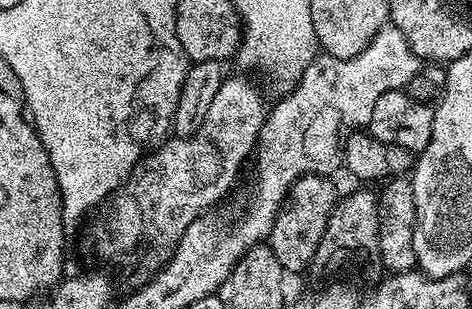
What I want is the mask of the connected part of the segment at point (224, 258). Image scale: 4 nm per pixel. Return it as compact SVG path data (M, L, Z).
M387 24L381 31L374 36L371 44L367 44L367 48L363 48L363 52L359 52L359 56L351 56L350 58L330 58L328 56L318 56L313 59L313 63L302 72L301 77L296 79L293 94L289 94L286 98L281 98L277 103L272 103L271 109L268 111L265 123L261 129L261 135L257 137L257 144L255 147L255 159L257 158L257 191L249 198L249 207L245 210L245 219L242 222L237 222L227 226L225 223L208 222L208 217L202 216L196 218L187 228L188 234L201 234L201 274L205 274L205 278L209 278L209 274L213 274L213 270L209 270L209 266L217 266L217 278L223 279L224 283L230 281L230 274L233 271L233 266L240 261L249 249L257 243L264 243L268 239L271 228L275 224L275 216L280 212L282 206L285 205L285 198L289 195L289 189L295 184L295 180L299 180L305 174L324 174L326 176L332 175L332 170L341 170L343 166L343 147L345 139L350 132L356 131L358 128L368 127L374 111L375 104L378 103L379 98L389 90L404 91L409 85L411 76L415 76L415 72L419 72L423 65L423 60L411 48L411 44L407 44L407 40L403 36L403 32L399 32L399 28L392 24Z

